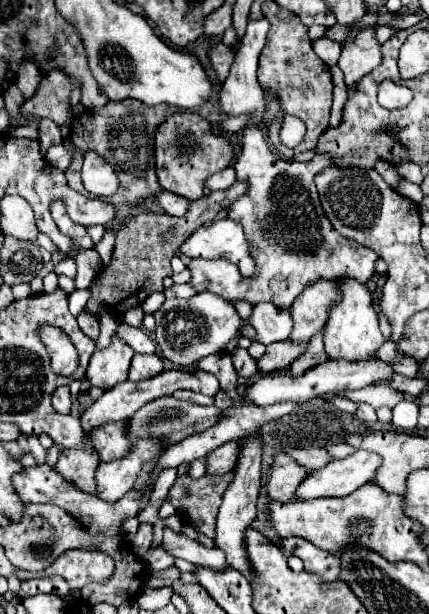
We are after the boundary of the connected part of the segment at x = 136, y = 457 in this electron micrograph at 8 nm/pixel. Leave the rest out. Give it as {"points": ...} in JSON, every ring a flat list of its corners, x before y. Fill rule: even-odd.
{"points":[[142,439,142,443,130,449,120,461,100,463,94,475,96,495,106,503,120,501,132,489,138,469,142,469,142,463,146,463,154,451,158,451,158,443,146,443,146,439]]}

